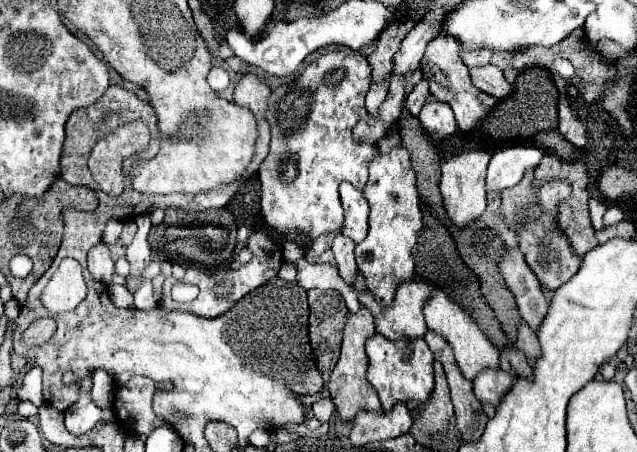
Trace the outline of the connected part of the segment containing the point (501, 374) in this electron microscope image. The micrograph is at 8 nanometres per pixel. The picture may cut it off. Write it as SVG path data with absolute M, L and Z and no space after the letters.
M483 370L475 382L475 396L483 402L483 404L493 404L495 408L501 404L505 392L509 392L509 388L513 386L513 382L517 380L515 372L505 372L505 370Z

